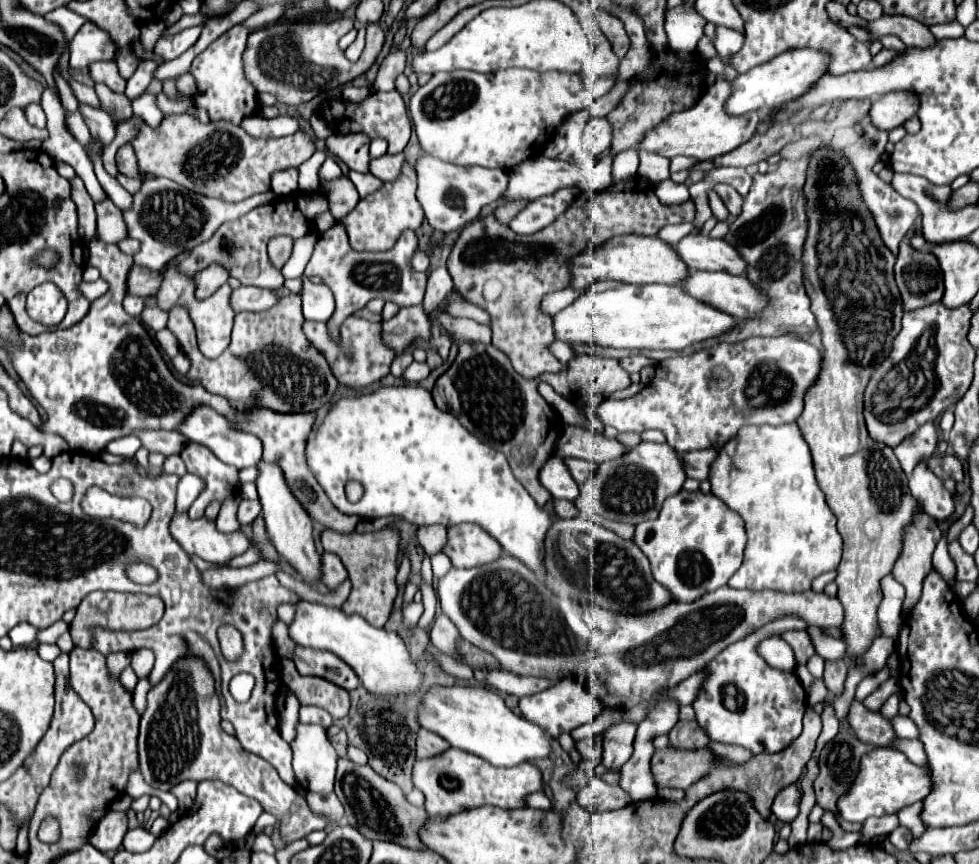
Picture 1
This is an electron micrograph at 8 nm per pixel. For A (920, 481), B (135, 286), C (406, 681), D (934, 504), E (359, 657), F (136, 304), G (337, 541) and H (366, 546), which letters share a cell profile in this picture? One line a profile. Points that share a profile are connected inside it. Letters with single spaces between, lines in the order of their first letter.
A D
B
C E
F
G H

